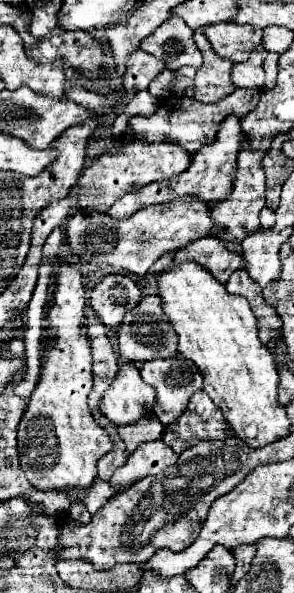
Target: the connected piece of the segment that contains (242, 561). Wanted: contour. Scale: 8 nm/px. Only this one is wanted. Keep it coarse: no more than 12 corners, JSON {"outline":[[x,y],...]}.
{"outline":[[239,545],[235,551],[241,577],[249,571],[255,545]]}

